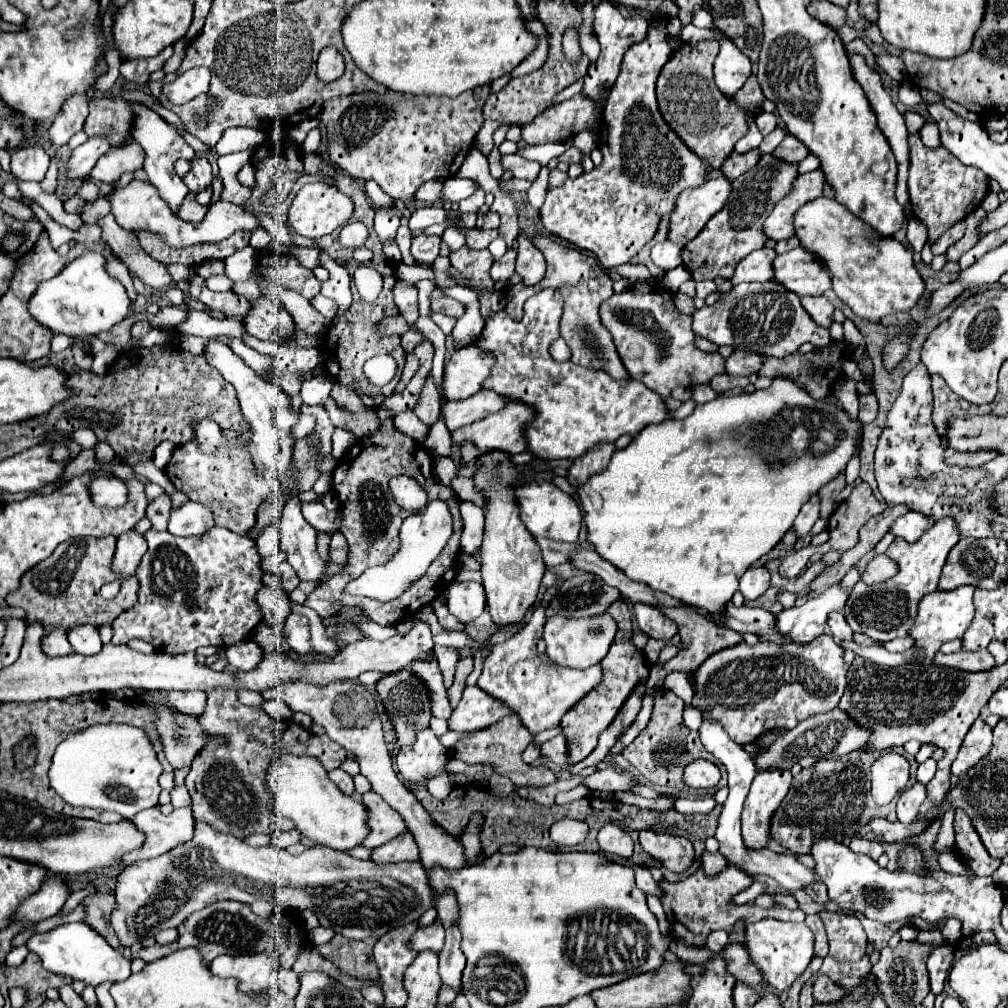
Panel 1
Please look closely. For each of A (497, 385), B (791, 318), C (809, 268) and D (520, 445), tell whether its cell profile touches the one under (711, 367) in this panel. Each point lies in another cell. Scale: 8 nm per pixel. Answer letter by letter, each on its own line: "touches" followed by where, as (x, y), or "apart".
A: touches (647, 386)
B: touches (691, 326)
C: apart
D: apart

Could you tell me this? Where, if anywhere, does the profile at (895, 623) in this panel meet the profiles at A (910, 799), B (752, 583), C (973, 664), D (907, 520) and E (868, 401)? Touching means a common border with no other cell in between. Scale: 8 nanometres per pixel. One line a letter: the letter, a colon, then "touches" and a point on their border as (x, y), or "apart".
A: apart
B: apart
C: apart
D: touches (915, 540)
E: apart

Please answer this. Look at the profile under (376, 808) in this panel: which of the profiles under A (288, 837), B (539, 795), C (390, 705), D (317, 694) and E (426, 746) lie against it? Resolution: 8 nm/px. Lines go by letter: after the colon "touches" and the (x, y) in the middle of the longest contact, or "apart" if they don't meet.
A: apart
B: apart
C: apart
D: touches (391, 807)
E: apart

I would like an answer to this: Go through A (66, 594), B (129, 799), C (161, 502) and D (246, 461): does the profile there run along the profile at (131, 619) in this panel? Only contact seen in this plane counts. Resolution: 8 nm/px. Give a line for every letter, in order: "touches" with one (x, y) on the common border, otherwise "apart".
A: touches (135, 600)
B: apart
C: touches (158, 529)
D: touches (229, 530)

